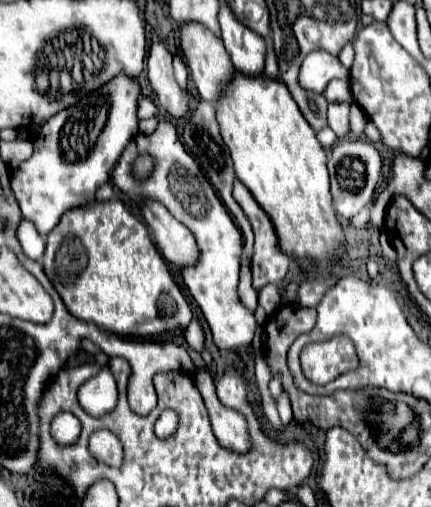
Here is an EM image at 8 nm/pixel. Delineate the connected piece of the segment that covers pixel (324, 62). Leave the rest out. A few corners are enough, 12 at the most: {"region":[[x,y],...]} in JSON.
{"region":[[314,51],[304,59],[300,83],[324,93],[332,79],[348,79],[338,57]]}

